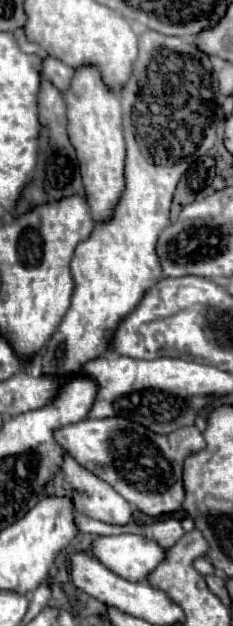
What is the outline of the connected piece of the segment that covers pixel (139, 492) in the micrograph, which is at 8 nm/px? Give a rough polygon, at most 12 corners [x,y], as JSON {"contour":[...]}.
{"contour":[[123,417],[55,439],[151,517],[181,509],[197,427],[155,435]]}

